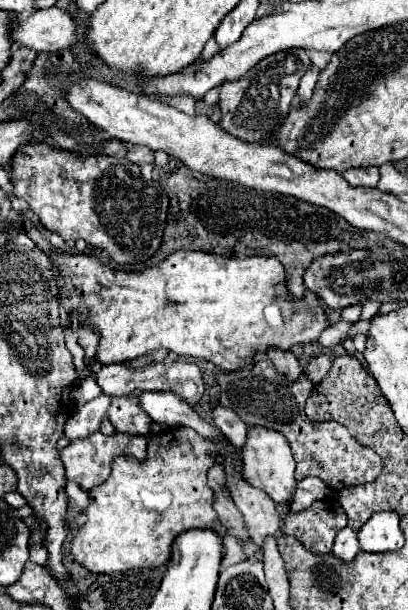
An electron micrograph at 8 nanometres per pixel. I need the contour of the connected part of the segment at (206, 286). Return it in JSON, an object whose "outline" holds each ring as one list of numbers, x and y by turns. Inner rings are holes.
{"outline":[[176,251,160,267,140,273,116,271,88,255,52,253,50,263,58,265,62,275,58,283,64,311,74,313,72,319,78,319,78,327,90,323,102,333,96,353,98,363,124,363,154,349,168,349,184,359,208,359,222,371,238,371,252,365,258,351,266,351,268,347,292,349,300,343,312,343,330,325,326,307,312,291,306,291,302,299,294,299,288,293,286,269,276,257,228,259,204,251],[64,283,68,293,62,293]]}

